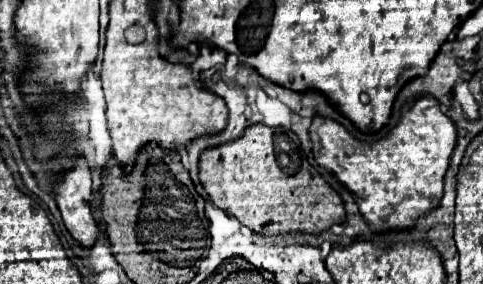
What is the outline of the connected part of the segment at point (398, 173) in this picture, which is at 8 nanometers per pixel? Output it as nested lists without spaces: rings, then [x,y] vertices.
[[[419,96],[409,112],[401,114],[399,124],[383,140],[373,144],[357,140],[343,124],[321,114],[313,116],[309,136],[317,164],[331,170],[355,194],[355,202],[371,230],[383,232],[391,228],[411,228],[421,214],[439,204],[457,130],[433,96]]]

